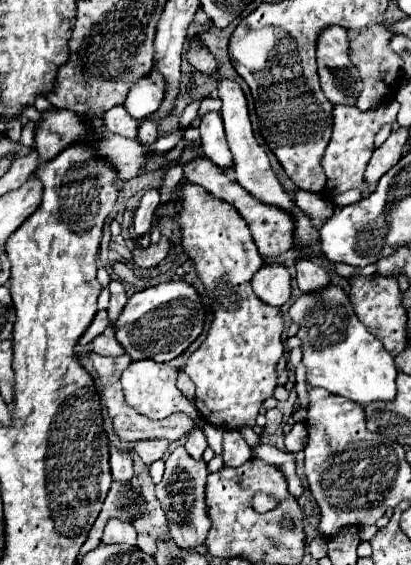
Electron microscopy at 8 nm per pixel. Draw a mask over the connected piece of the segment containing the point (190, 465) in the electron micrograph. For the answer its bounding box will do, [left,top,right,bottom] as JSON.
[157,447,211,549]

